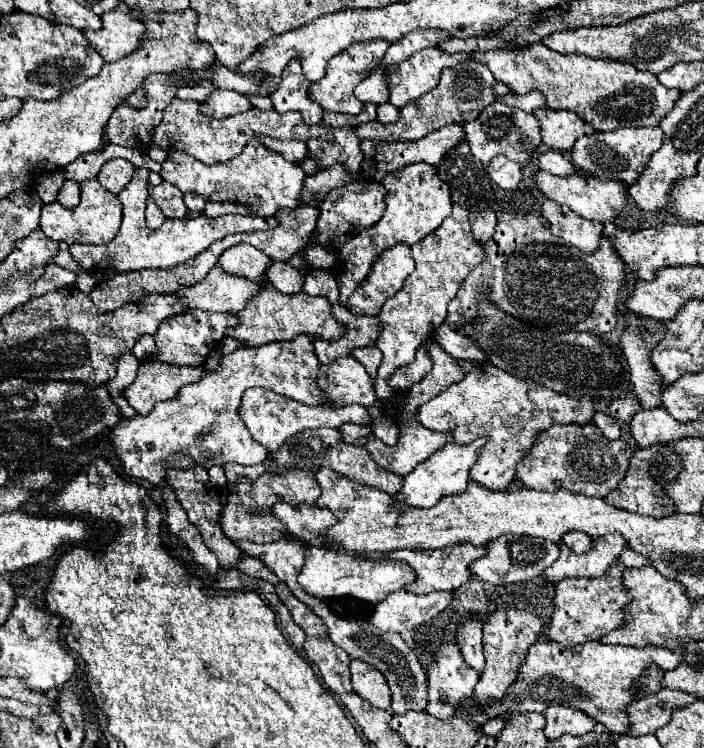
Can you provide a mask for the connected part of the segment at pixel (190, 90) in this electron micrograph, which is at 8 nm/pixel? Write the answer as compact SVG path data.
M202 82L200 86L184 86L184 88L180 88L176 92L176 96L182 98L182 100L198 100L198 102L204 102L216 90L218 90L216 86L212 86L208 82Z

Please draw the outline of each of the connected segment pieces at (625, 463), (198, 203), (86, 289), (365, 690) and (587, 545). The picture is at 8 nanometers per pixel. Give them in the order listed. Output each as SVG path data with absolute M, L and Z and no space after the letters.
M592 424L552 426L550 430L540 432L534 448L518 464L516 478L522 480L524 486L542 492L556 492L562 488L574 494L604 498L618 486L618 482L622 482L634 452L636 450L630 448L624 440L604 438L604 434L600 434L600 430L596 430Z
M184 194L184 204L186 204L186 208L190 210L190 212L194 212L194 214L200 214L202 210L204 210L204 198L202 196L198 196L198 194Z
M82 272L82 274L78 274L78 280L76 280L76 286L84 292L84 294L90 294L90 290L96 286L96 276L94 274L90 274L90 272Z
M352 660L350 672L352 672L352 686L356 694L360 694L360 698L372 702L376 708L390 710L390 688L386 684L386 678L378 670L374 670L374 666L362 660Z
M568 532L568 534L564 534L564 538L562 538L562 542L566 544L566 546L570 546L576 554L586 554L590 548L592 548L592 538L588 538L584 532Z

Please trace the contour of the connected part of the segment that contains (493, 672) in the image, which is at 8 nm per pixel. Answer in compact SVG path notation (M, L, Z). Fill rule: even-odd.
M508 604L504 608L488 614L488 620L484 624L486 666L484 666L484 672L480 674L480 680L476 684L476 702L480 706L488 706L488 702L500 700L504 696L506 688L516 678L518 666L526 660L528 648L542 634L542 628L544 628L544 620L540 616L536 616L534 612L528 612L528 610L520 610L514 604Z

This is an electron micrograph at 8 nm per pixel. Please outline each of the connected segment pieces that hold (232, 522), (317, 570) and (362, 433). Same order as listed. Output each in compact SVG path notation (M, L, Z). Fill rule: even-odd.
M288 468L288 470L278 470L278 472L264 472L258 480L248 480L248 478L238 478L238 484L232 484L228 494L226 494L226 504L220 514L220 524L222 532L226 538L232 542L238 540L250 540L256 544L264 542L274 542L280 540L282 534L286 532L284 524L274 518L274 514L262 514L260 512L270 512L270 508L276 502L314 502L320 496L320 486L314 480L314 474L298 468ZM270 502L270 504L268 504Z
M310 548L306 562L298 574L300 586L316 596L325 600L328 598L340 598L340 596L354 596L364 602L380 602L384 600L390 592L400 590L404 584L410 584L416 578L412 568L404 562L392 562L392 560L380 560L380 562L368 562L364 558L350 558L348 554L338 554L330 552L324 548Z
M346 424L346 426L342 426L340 428L340 432L342 432L342 436L344 436L344 442L348 442L348 444L354 444L354 442L358 442L358 440L362 440L362 438L366 438L366 436L370 436L370 428L360 428L360 426L352 426L352 424Z

